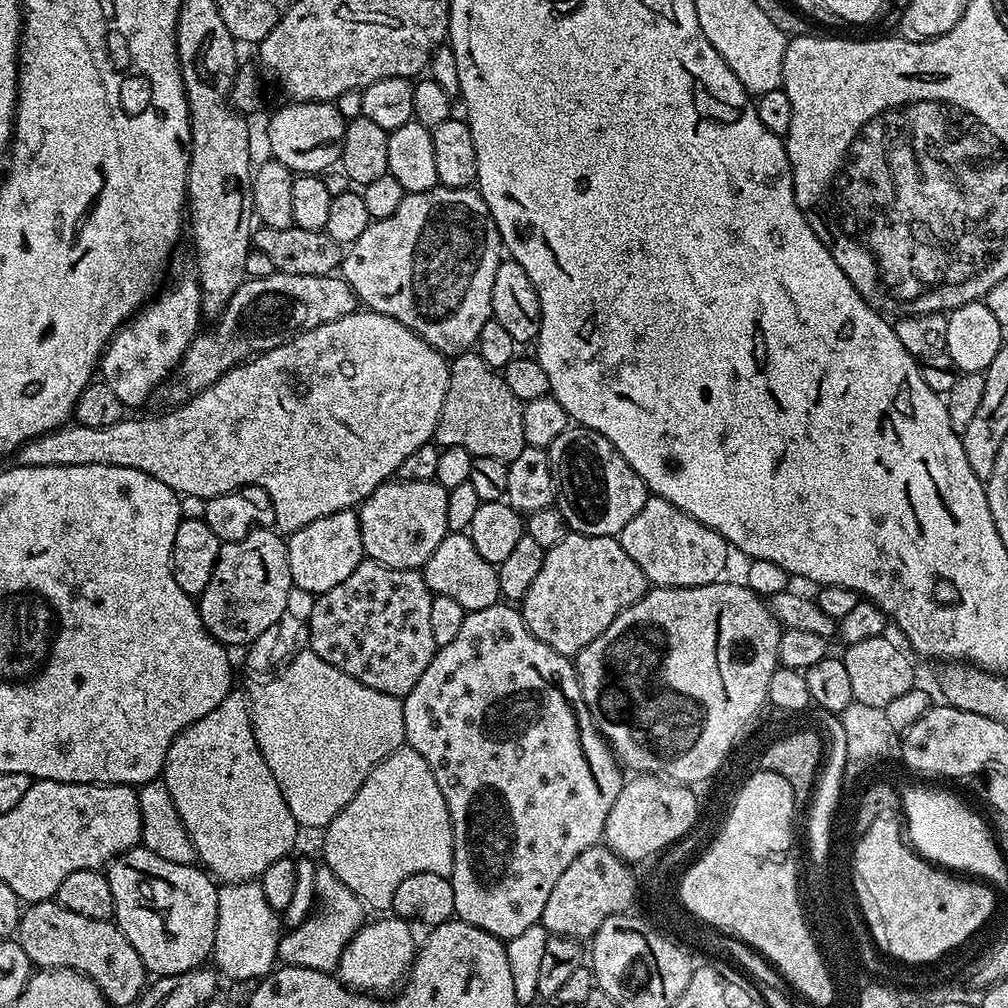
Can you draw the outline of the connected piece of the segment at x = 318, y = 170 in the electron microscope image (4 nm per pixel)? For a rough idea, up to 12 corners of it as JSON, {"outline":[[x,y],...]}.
{"outline":[[297,100],[268,120],[271,159],[294,174],[340,162],[335,103]]}

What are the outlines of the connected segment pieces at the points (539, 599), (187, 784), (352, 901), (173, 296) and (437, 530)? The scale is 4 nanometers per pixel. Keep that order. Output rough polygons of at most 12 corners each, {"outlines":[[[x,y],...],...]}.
{"outlines":[[[569,531],[524,595],[574,658],[649,587],[617,537]],[[229,692],[176,735],[162,779],[196,860],[255,881],[296,844]],[[317,867],[318,911],[281,935],[284,966],[335,973],[366,905]],[[184,276],[116,331],[98,372],[129,409],[202,328]],[[379,484],[358,508],[365,557],[423,569],[448,489]]]}

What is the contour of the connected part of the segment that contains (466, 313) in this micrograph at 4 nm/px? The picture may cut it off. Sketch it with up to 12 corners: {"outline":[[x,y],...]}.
{"outline":[[475,187],[409,192],[347,245],[367,311],[444,357],[492,319]]}

